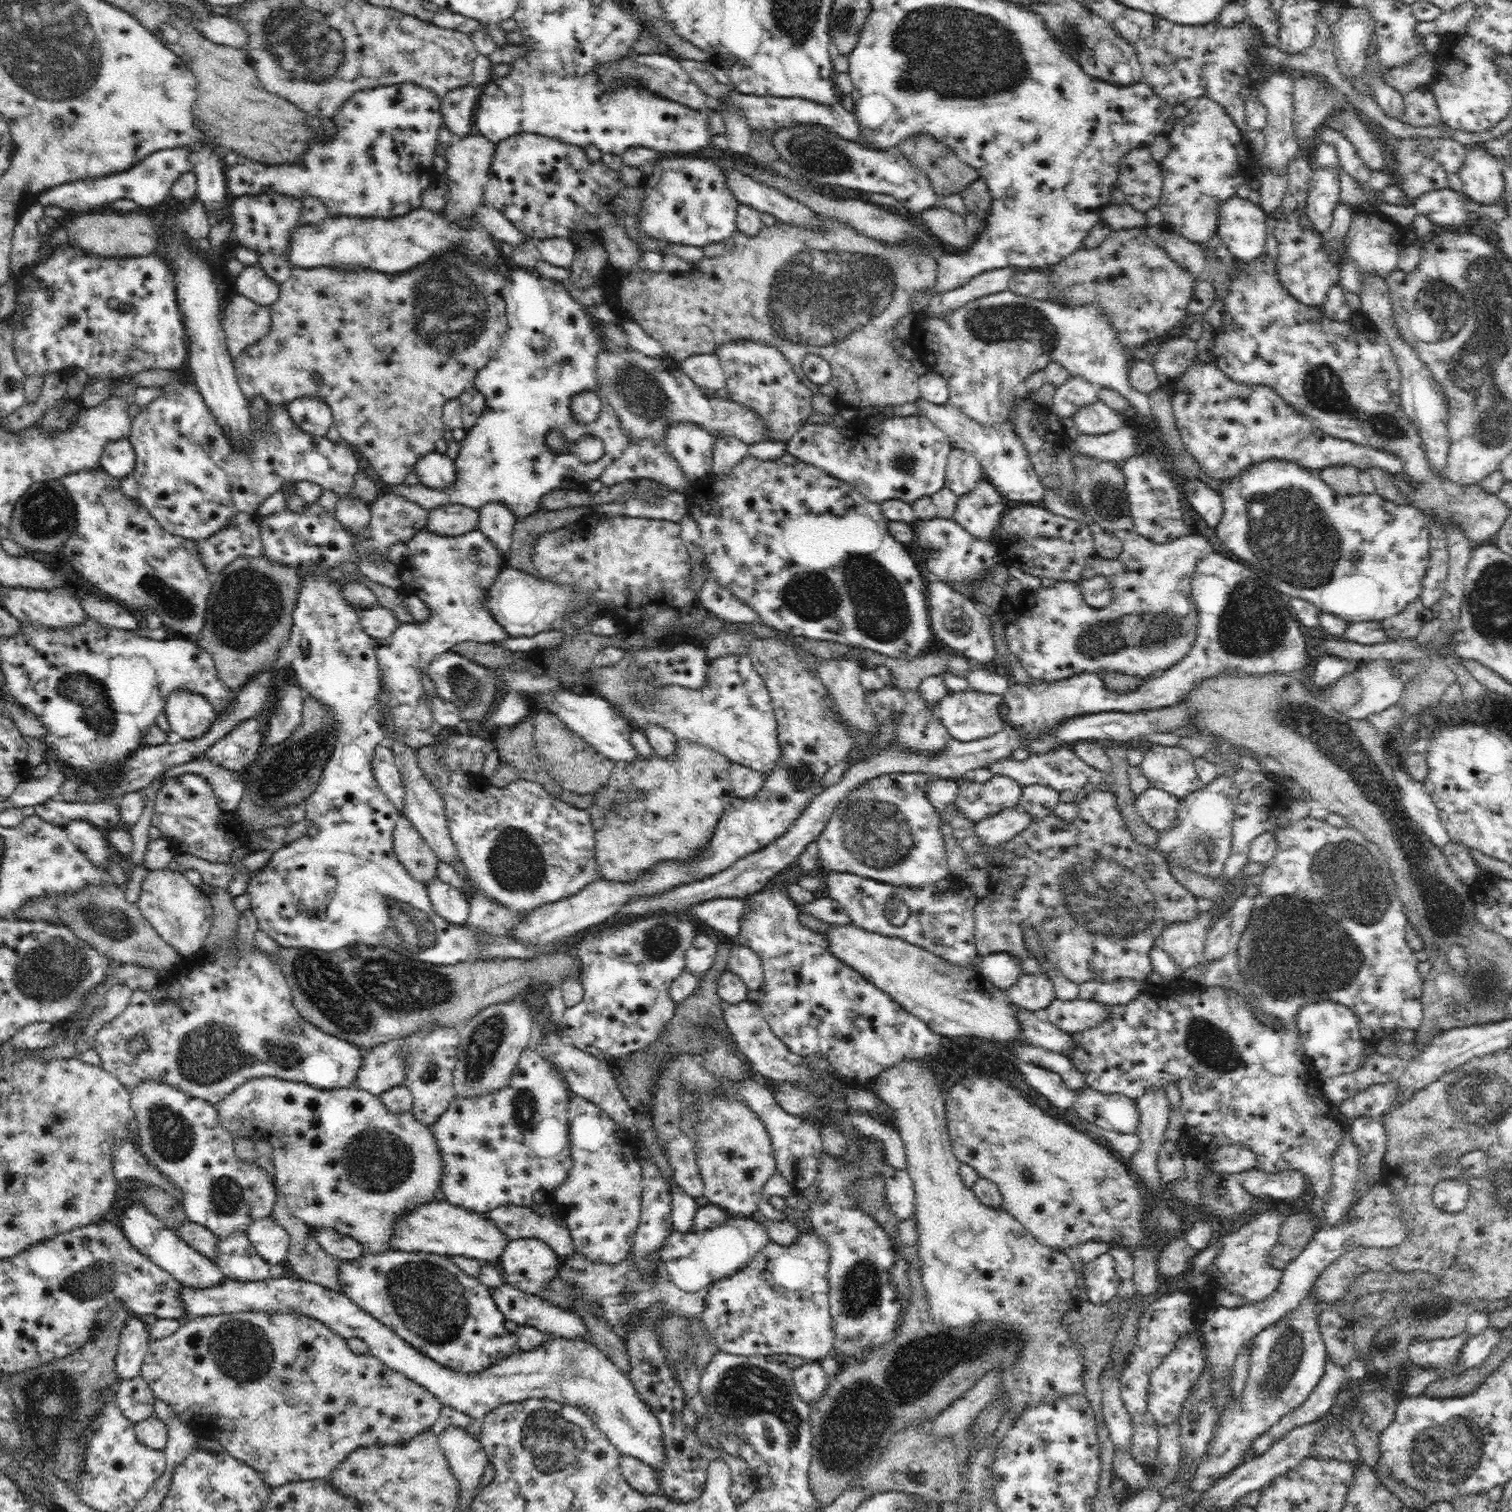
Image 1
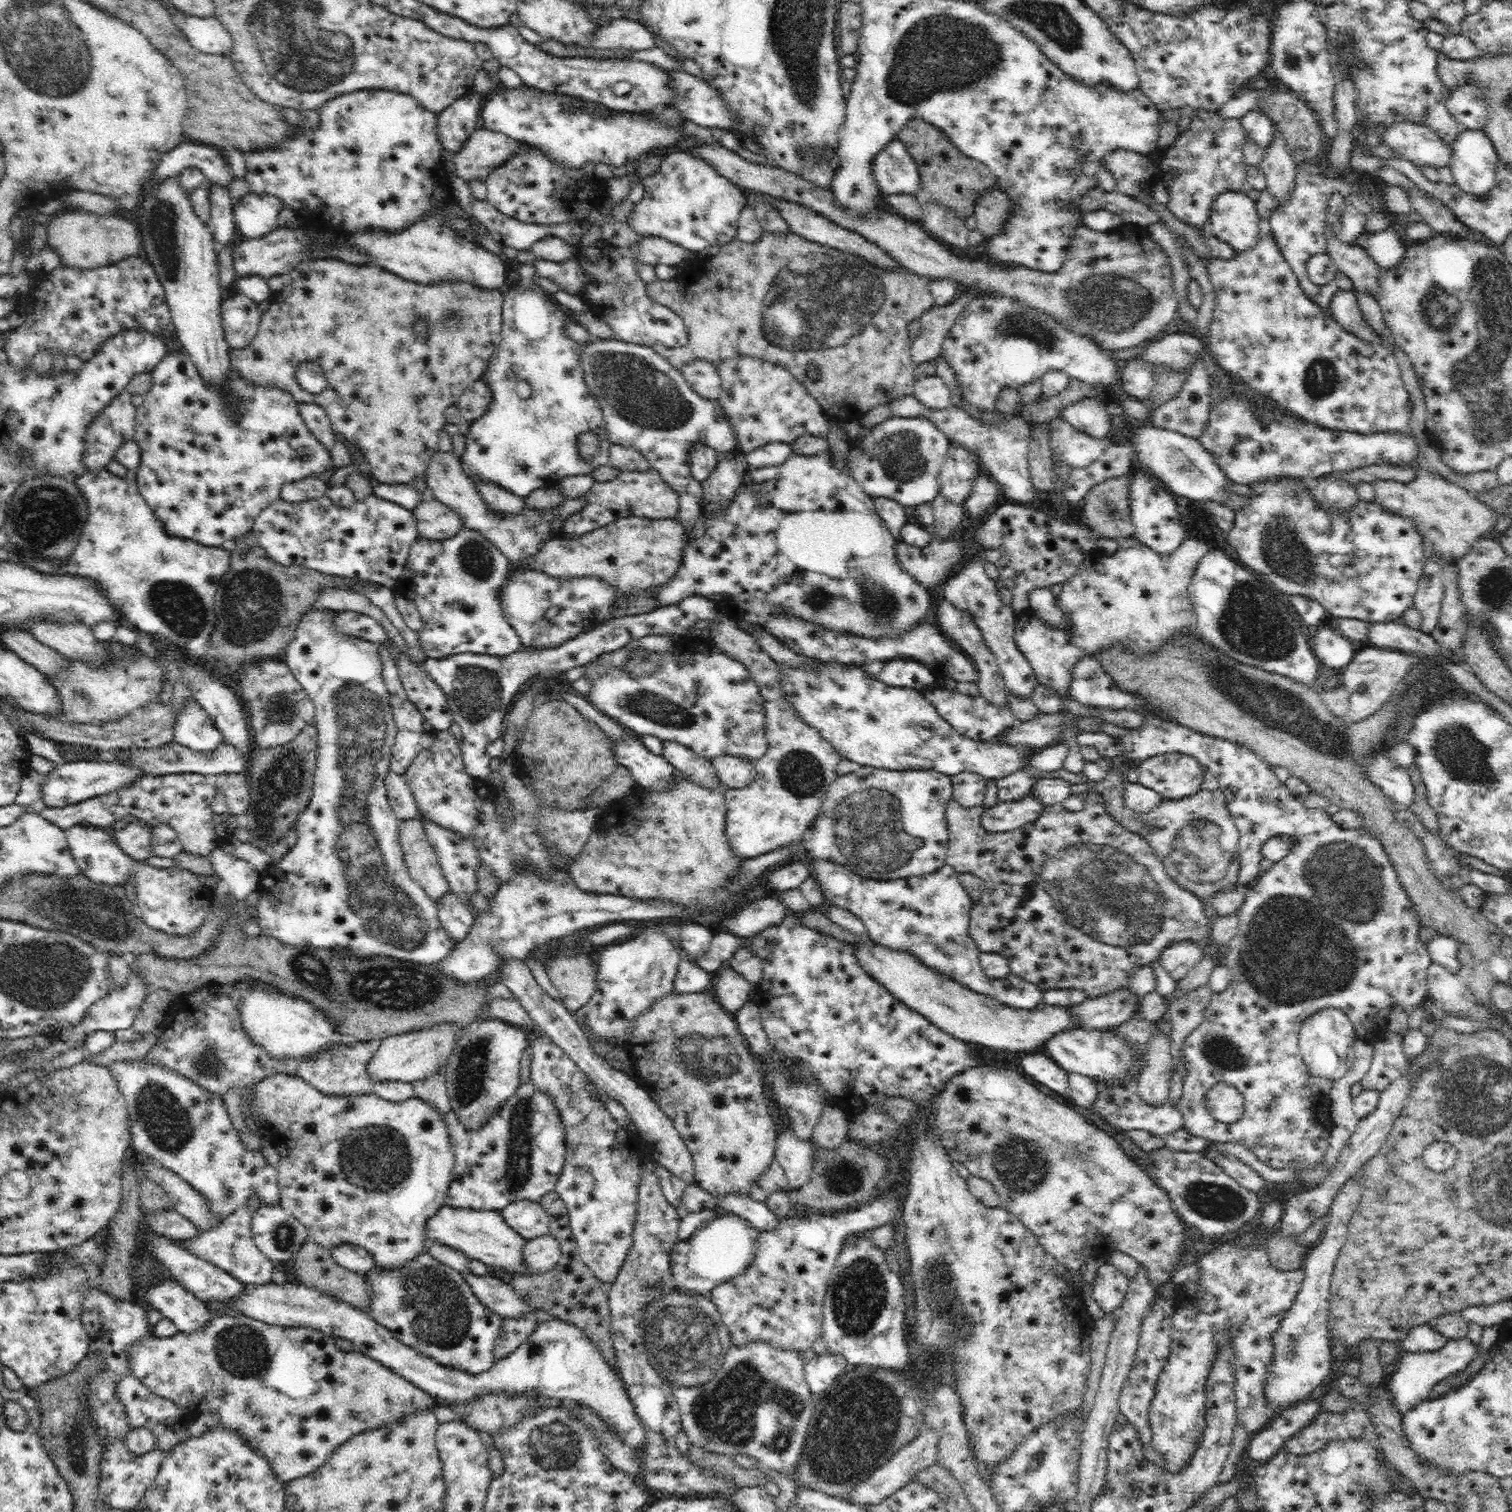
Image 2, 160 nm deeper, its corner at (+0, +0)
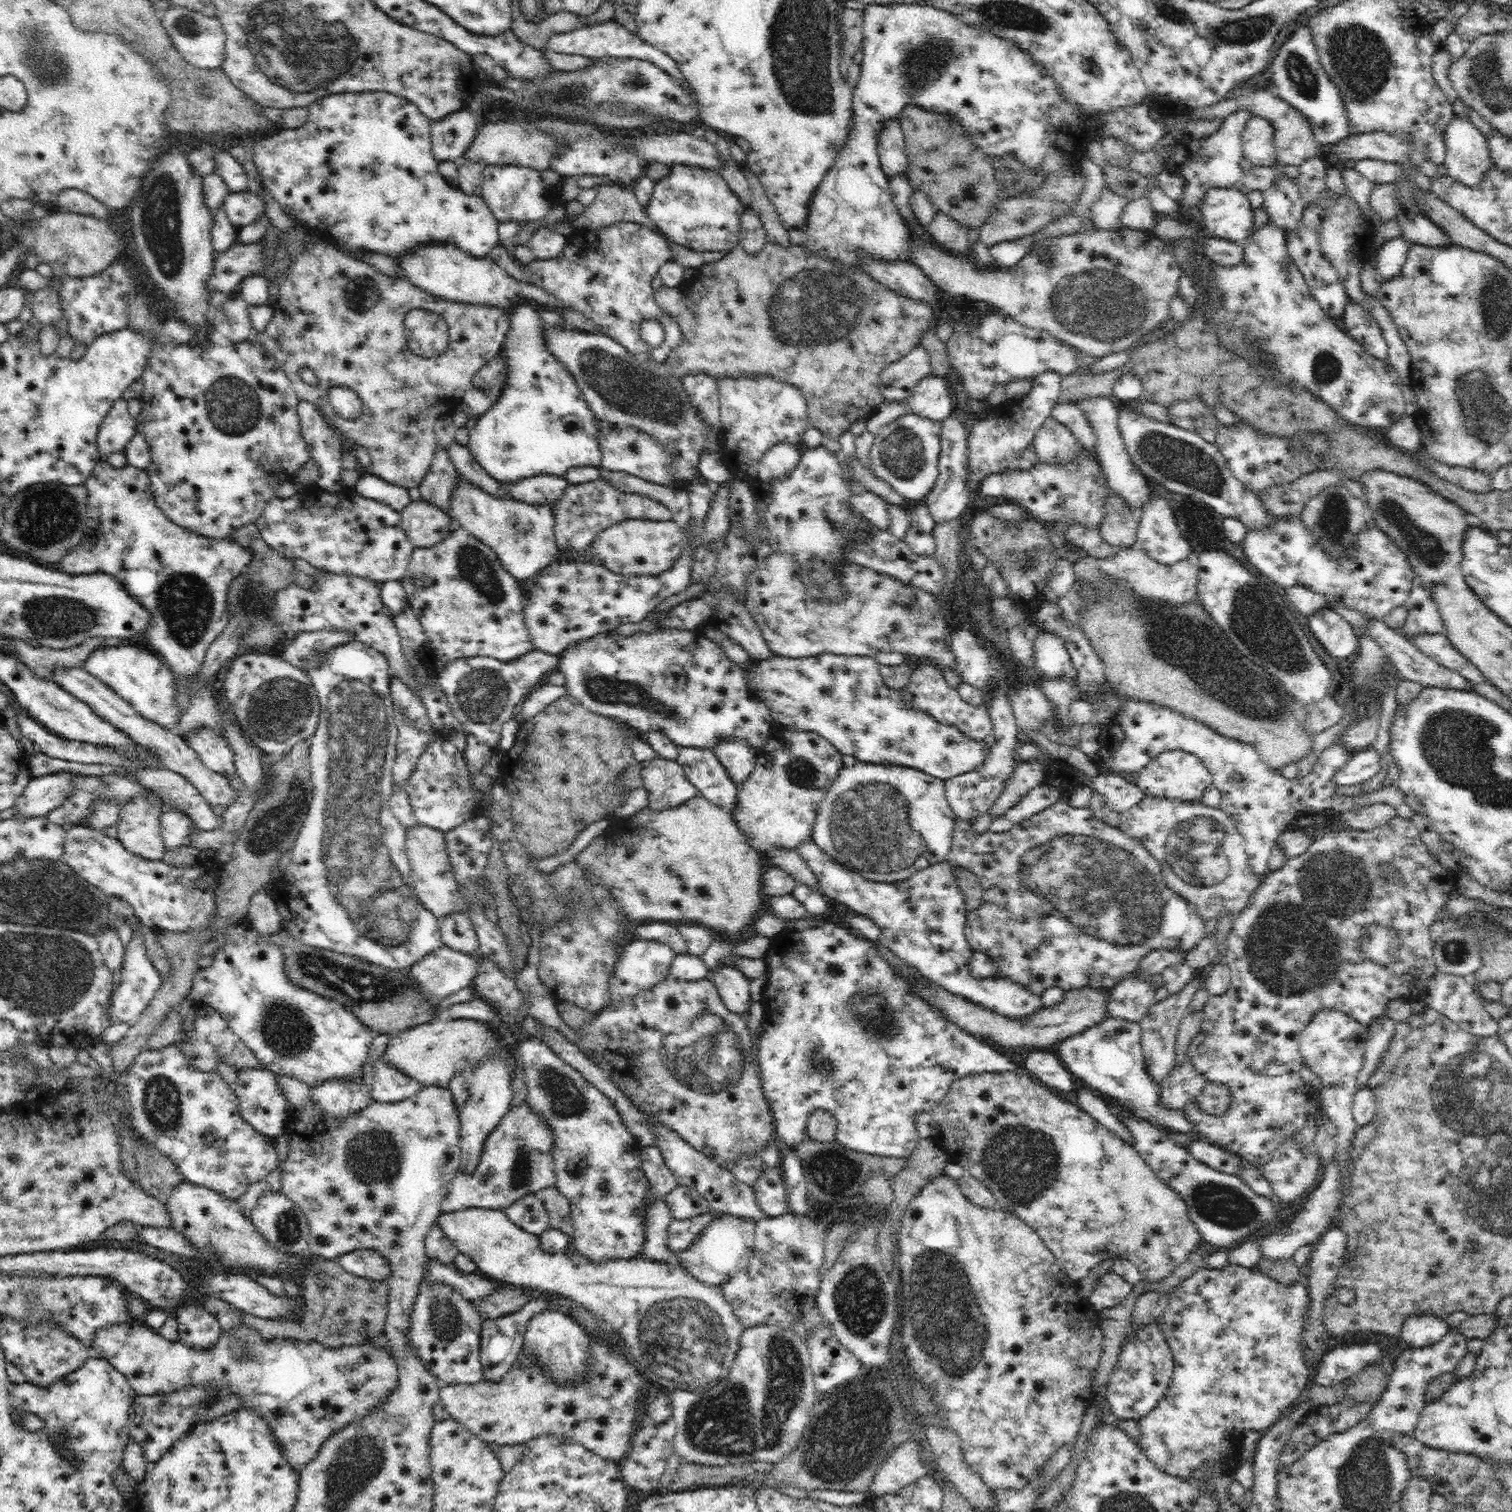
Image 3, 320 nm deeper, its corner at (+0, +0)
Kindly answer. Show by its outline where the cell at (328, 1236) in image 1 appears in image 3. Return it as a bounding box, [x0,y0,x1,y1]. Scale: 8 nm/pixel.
[336,1249,390,1281]

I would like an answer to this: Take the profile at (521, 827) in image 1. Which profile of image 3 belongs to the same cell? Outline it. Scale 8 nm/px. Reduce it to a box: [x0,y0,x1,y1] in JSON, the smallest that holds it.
[404,733,483,833]

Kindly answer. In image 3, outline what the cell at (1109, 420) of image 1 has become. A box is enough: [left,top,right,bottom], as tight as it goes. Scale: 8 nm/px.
[1050,403,1095,450]

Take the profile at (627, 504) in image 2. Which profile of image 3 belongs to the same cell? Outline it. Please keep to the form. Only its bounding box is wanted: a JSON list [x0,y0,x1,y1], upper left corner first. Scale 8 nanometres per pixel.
[554,478,672,556]

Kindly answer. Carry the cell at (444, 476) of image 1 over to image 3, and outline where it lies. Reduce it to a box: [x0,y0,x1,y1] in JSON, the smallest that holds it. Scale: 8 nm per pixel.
[450,477,558,581]

